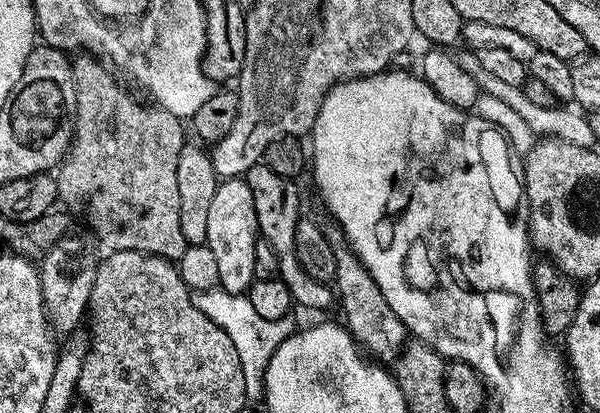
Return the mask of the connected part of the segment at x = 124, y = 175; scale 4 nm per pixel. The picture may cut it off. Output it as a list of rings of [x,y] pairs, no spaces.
[[[77,54],[71,63],[77,113],[73,116],[73,140],[55,172],[58,201],[69,208],[85,208],[85,216],[93,227],[92,235],[101,244],[105,243],[109,252],[131,250],[174,262],[181,260],[187,245],[179,227],[179,185],[175,170],[179,154],[187,147],[187,128],[181,125],[182,117],[148,103],[140,104],[98,57]]]

